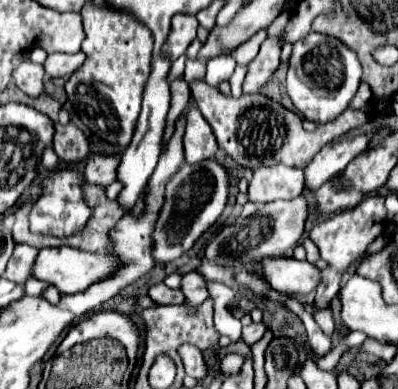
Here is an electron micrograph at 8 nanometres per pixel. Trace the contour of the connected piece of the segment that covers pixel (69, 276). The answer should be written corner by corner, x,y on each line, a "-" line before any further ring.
45,247
39,251
31,275
39,281
45,281
53,287
57,287
61,293
75,293
75,291
83,291
83,287
89,287
91,283
95,283
95,279
105,279
107,275
111,275
111,271
115,271
115,259
111,259
111,255
103,255
103,253
87,253
87,251
79,251
73,247

